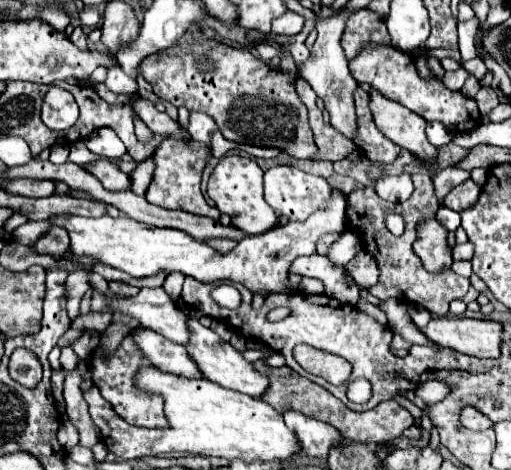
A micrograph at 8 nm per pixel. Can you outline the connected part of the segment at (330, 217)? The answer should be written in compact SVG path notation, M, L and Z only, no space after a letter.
M332 187L332 209L324 209L320 213L314 213L312 217L308 217L308 221L298 223L298 221L288 221L286 225L278 223L272 229L260 233L260 235L246 235L230 253L220 255L216 253L212 247L208 247L202 241L196 241L192 237L188 237L188 233L180 233L178 229L160 229L154 225L144 225L140 221L132 221L126 215L120 217L98 217L98 219L88 219L88 217L70 216L65 219L59 217L54 219L54 223L64 227L70 233L70 253L72 257L92 257L104 265L116 267L124 273L130 273L132 277L150 277L156 275L158 271L180 271L184 275L192 275L198 277L200 281L218 281L218 279L230 279L230 281L240 281L244 283L252 293L256 291L264 291L266 293L292 293L296 291L296 285L292 285L288 281L288 265L292 259L296 259L298 255L310 255L316 251L316 245L320 241L320 237L328 235L328 233L342 233L342 229L346 227L346 217L344 217L344 209L346 209L346 199L340 193L340 189Z

